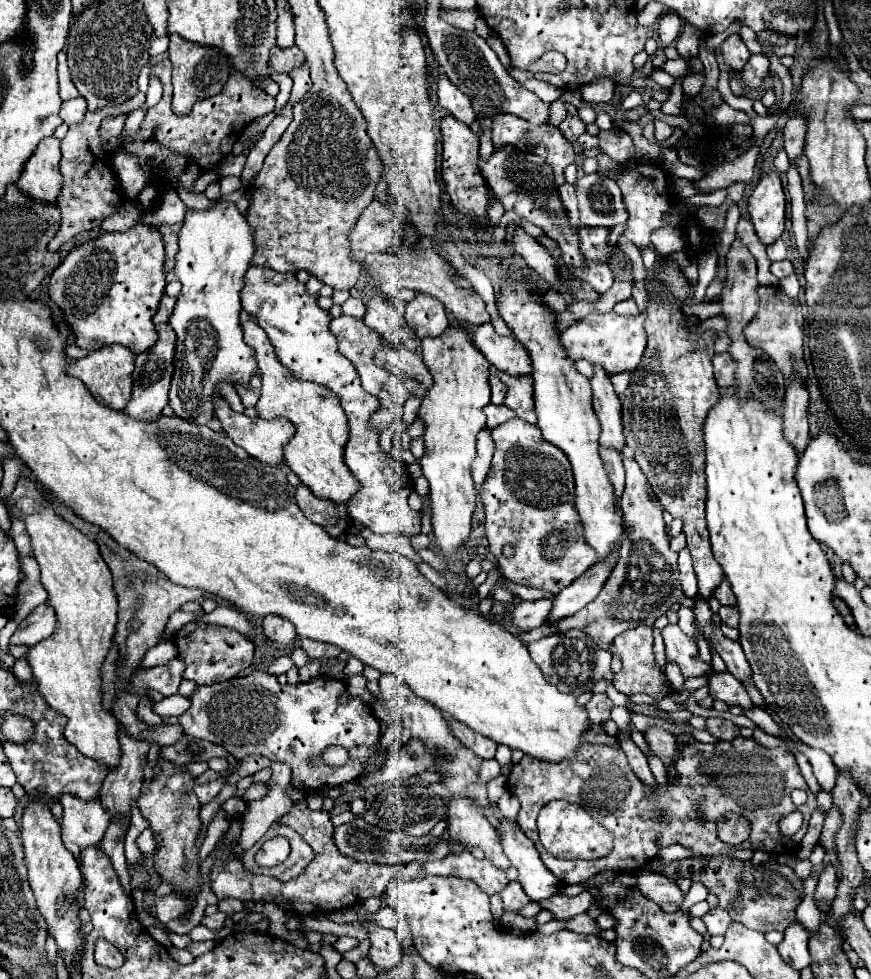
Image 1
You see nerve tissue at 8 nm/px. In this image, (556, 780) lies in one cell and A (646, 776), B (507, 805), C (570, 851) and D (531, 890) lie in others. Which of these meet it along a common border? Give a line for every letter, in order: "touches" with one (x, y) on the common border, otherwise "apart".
A: touches (634, 772)
B: touches (518, 801)
C: touches (537, 829)
D: touches (538, 852)

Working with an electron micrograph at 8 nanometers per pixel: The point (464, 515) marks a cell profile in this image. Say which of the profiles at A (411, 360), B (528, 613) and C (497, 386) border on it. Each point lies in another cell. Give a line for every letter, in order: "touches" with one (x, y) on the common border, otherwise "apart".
A: touches (427, 367)
B: apart
C: touches (490, 387)

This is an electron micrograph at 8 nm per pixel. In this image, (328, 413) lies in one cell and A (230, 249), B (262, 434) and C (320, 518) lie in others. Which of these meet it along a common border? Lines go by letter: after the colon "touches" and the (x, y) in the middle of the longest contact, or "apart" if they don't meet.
A: touches (249, 344)
B: touches (292, 427)
C: touches (321, 497)

